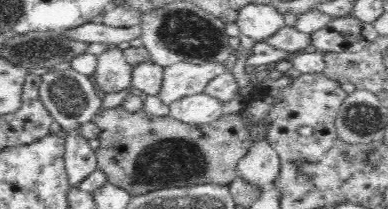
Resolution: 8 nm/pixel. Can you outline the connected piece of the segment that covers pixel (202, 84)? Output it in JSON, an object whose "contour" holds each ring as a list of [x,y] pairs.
{"contour":[[[204,62],[200,65],[176,63],[164,68],[163,83],[157,97],[170,108],[172,103],[204,93],[208,83],[227,73],[225,63]]]}

